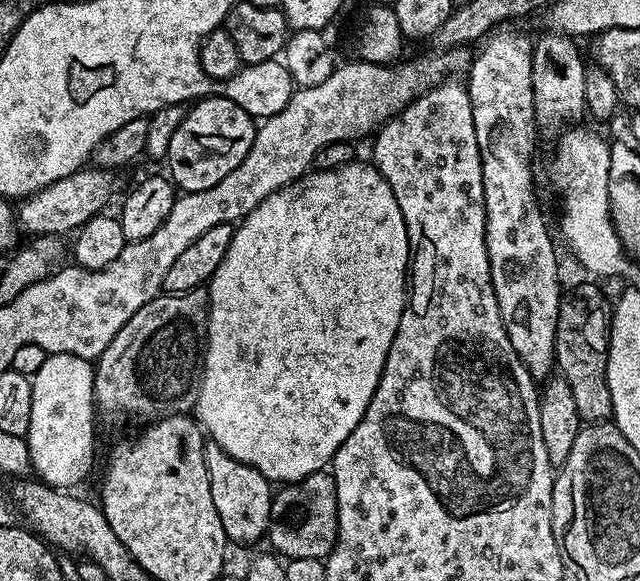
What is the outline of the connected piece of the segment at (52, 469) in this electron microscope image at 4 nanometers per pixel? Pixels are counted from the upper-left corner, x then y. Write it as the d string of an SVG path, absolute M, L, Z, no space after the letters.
M71 353L46 355L39 371L31 376L31 419L26 434L32 471L54 489L69 490L91 470L95 456L94 365Z

